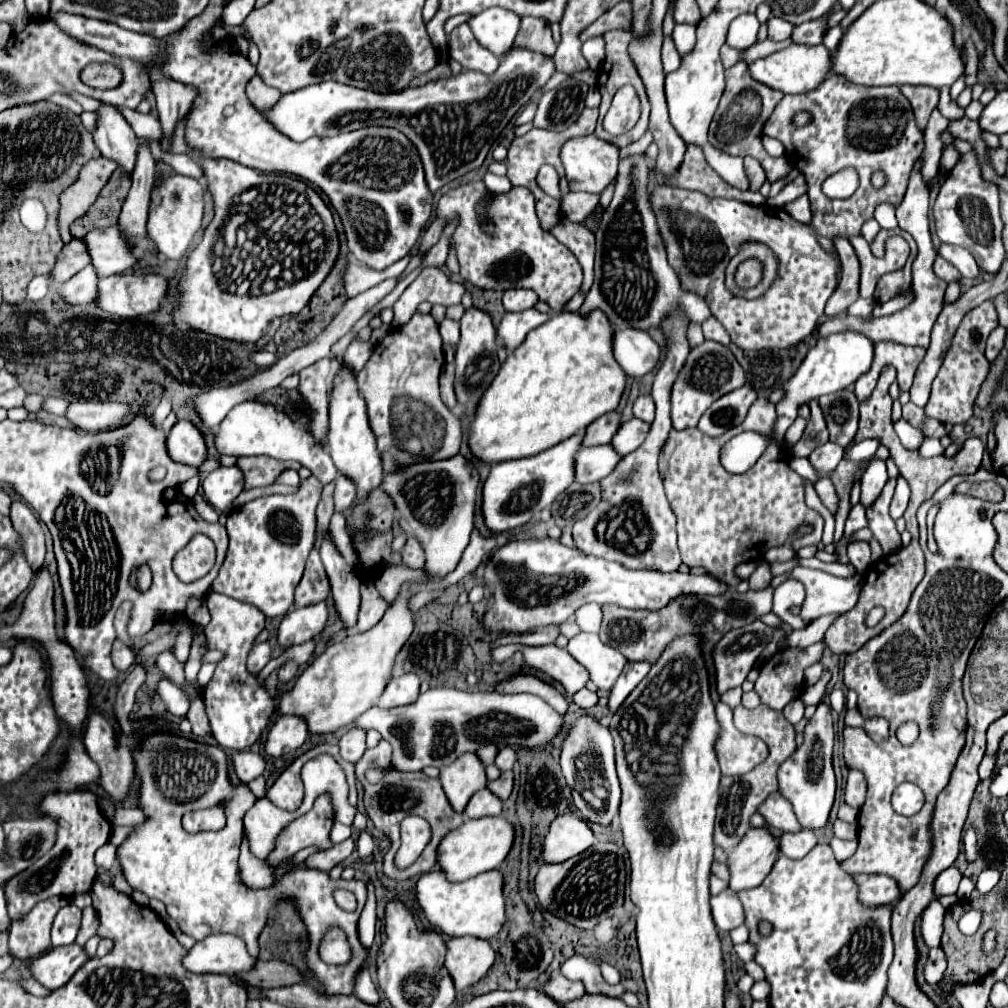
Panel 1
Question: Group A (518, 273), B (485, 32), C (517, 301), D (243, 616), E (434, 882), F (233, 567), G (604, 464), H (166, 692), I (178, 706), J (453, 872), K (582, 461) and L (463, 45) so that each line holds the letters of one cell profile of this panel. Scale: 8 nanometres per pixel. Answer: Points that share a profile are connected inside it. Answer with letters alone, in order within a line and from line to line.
A
B
C
D
E
F
G K
H I
J
L

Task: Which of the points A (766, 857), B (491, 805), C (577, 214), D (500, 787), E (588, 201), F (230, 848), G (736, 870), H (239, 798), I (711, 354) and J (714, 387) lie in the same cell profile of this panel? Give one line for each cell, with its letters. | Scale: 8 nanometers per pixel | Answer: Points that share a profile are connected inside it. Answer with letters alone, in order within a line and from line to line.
A G
B
C E
D
F H
I J

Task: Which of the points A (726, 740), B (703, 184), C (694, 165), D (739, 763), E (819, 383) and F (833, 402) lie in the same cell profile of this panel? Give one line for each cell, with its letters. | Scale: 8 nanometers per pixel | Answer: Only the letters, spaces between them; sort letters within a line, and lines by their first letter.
A D
B C
E
F

